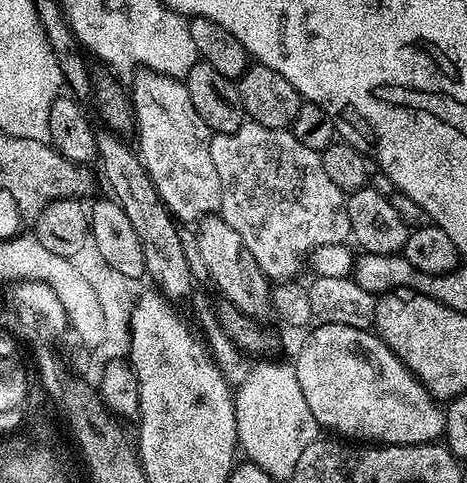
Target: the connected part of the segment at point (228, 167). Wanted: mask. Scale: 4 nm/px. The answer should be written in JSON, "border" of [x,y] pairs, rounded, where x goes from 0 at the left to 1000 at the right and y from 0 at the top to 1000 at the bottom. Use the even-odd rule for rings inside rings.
{"border":[[[529,253],[512,261],[503,273],[456,275],[450,284],[450,308],[454,311],[454,344],[463,344],[463,360],[469,362],[471,393],[475,395],[473,451],[480,460],[488,460],[488,468],[497,468],[497,476],[505,476],[505,484],[514,489],[514,501],[522,501],[522,509],[540,526],[540,534],[548,534],[561,565],[580,582],[627,582],[627,571],[647,555],[647,536],[653,540],[681,511],[702,509],[707,503],[730,505],[749,489],[749,453],[741,433],[743,400],[732,398],[728,385],[719,385],[719,377],[711,377],[711,369],[702,369],[702,358],[690,342],[687,321],[660,311],[660,302],[651,302],[651,294],[642,294],[630,284],[627,271],[610,265],[574,267],[570,261]]]}

